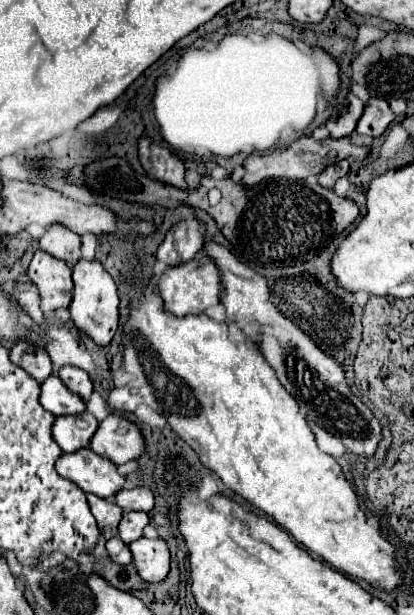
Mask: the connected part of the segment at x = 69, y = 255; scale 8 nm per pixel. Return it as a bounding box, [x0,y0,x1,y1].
[39,225,81,267]

